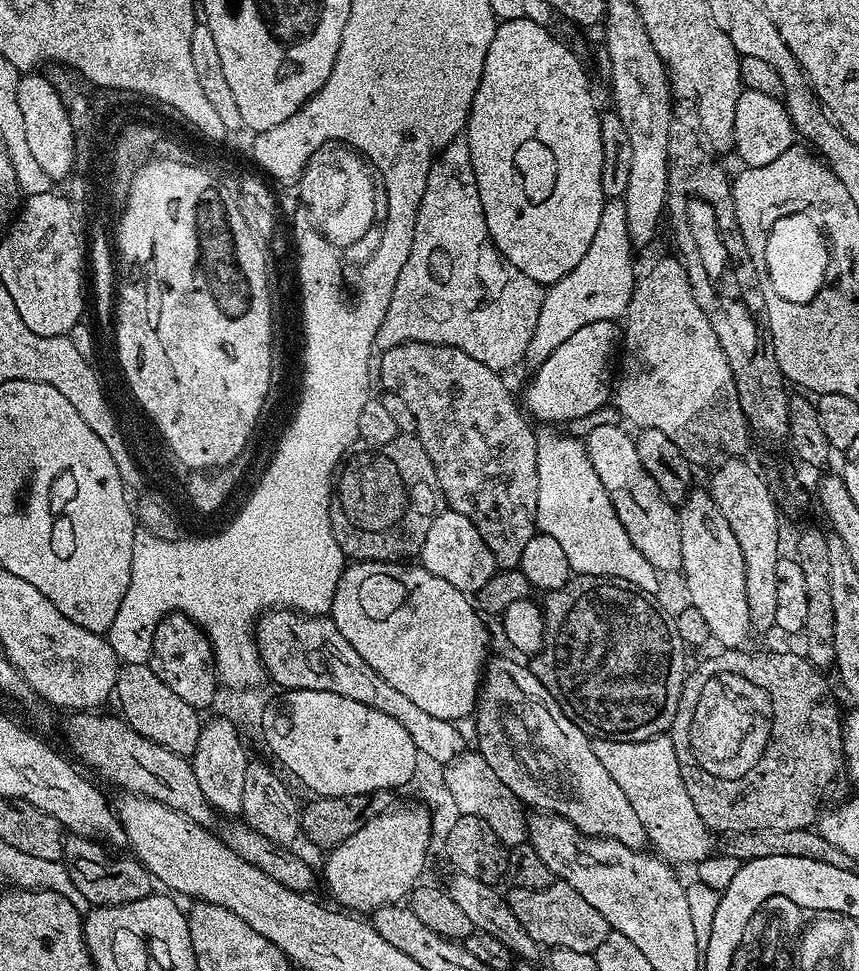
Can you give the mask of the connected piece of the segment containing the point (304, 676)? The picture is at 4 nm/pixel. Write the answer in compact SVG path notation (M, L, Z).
M290 608L268 610L257 619L254 635L260 663L264 665L267 679L272 679L280 690L326 690L330 694L342 694L342 698L354 698L354 702L362 702L362 706L370 706L370 710L378 710L389 718L394 718L394 722L399 722L406 729L406 734L410 734L417 751L433 757L442 765L452 763L466 751L464 736L456 729L459 727L453 721L434 718L434 714L421 710L416 703L410 702L410 698L405 698L398 690L394 690L394 686L390 686L386 678L370 670L370 666L362 662L358 650L354 650L354 646L350 646L350 642L342 638L338 626L328 616L306 616Z

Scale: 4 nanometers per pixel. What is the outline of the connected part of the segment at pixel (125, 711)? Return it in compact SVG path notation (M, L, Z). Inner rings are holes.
M124 664L116 679L115 703L120 703L119 715L131 728L138 730L150 742L158 742L179 756L190 758L198 746L202 727L201 713L160 682L147 664Z

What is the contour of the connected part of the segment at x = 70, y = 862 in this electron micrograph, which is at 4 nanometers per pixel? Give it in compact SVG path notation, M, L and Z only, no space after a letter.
M69 835L64 841L64 855L62 863L68 867L66 877L76 887L75 895L89 900L89 905L101 908L113 908L130 902L138 902L142 898L153 895L154 881L139 861L134 858L128 860L103 860L103 843L88 839L87 836Z

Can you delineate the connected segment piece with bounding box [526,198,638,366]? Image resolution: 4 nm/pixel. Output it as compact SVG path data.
M605 199L600 225L590 242L590 250L582 254L582 262L578 262L578 266L574 266L574 270L567 272L556 284L547 285L538 326L534 328L534 338L528 347L527 363L539 366L575 331L594 322L619 321L627 313L638 279L638 272L632 269L632 252L634 245L623 199Z

